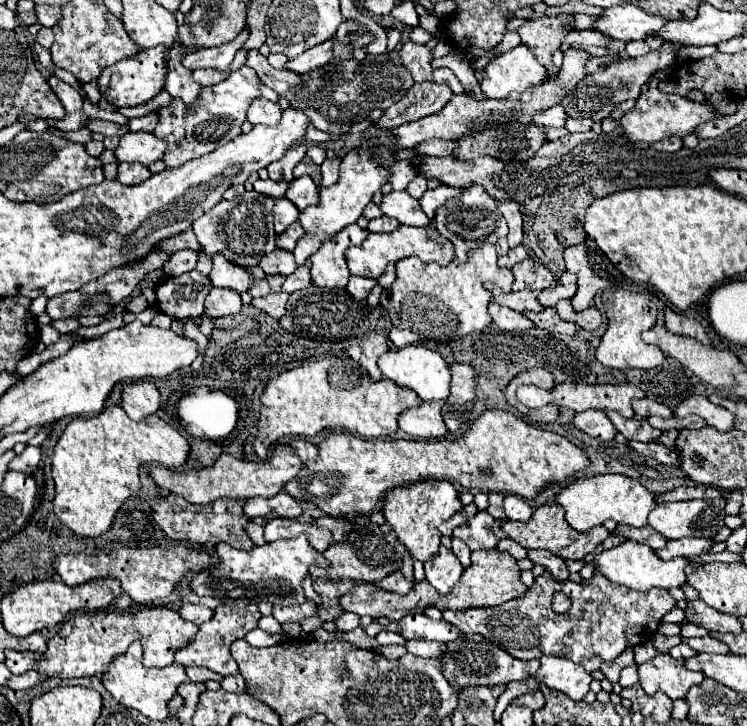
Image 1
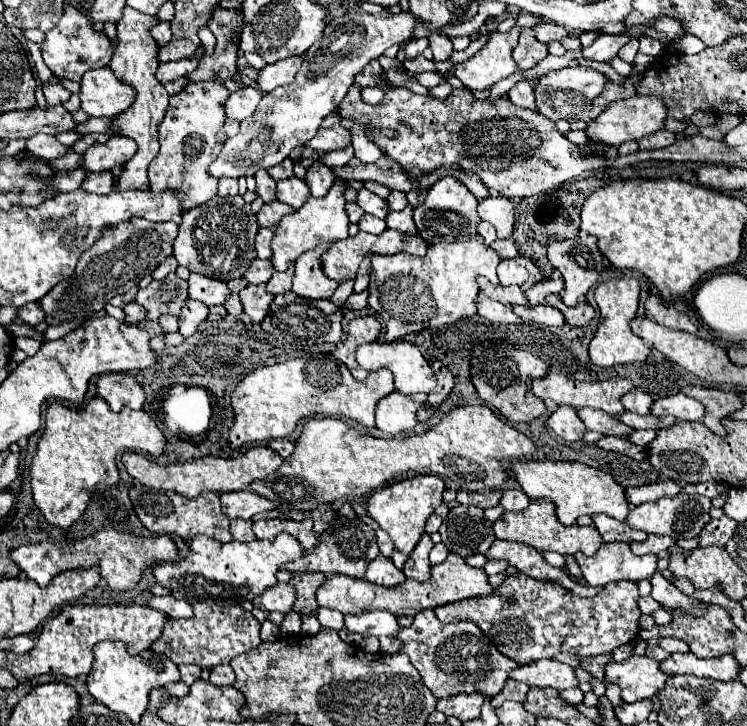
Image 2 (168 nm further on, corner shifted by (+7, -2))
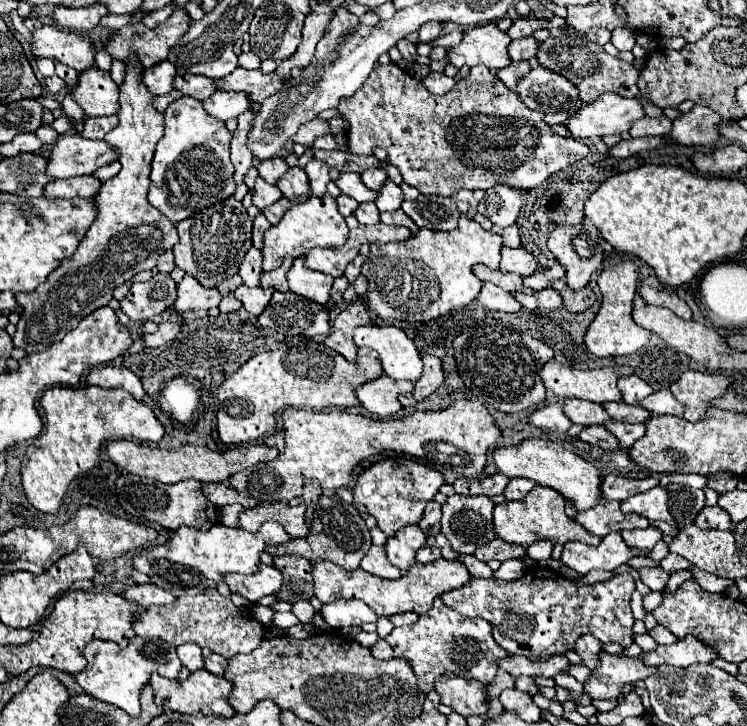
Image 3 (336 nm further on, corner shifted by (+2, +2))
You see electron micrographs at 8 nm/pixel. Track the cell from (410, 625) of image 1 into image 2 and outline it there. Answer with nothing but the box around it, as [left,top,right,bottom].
[344,610,400,636]

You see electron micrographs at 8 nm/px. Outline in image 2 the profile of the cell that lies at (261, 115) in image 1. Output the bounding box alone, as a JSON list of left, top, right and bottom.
[224,88,262,122]

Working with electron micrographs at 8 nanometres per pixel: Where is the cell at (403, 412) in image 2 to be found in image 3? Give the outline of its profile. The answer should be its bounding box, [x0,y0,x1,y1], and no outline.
[357,376,413,420]

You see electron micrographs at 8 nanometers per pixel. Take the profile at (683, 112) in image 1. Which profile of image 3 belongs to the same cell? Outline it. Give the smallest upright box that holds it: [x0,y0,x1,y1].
[565,94,645,138]

